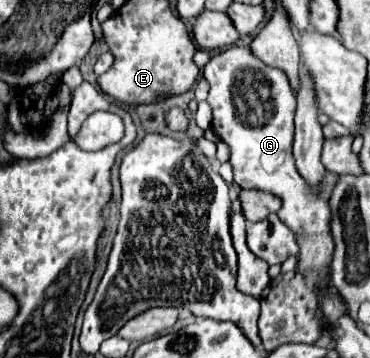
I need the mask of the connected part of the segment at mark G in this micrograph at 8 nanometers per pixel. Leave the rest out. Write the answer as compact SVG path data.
M228 47L216 53L204 67L204 77L210 83L208 105L214 111L212 129L226 143L226 123L232 123L230 165L234 183L242 189L260 189L282 199L278 217L296 233L300 245L298 269L314 269L330 273L334 241L330 235L330 191L336 185L336 173L326 171L320 193L312 193L296 173L292 159L294 139L294 91L280 69L264 67L260 59L252 57L248 47Z

